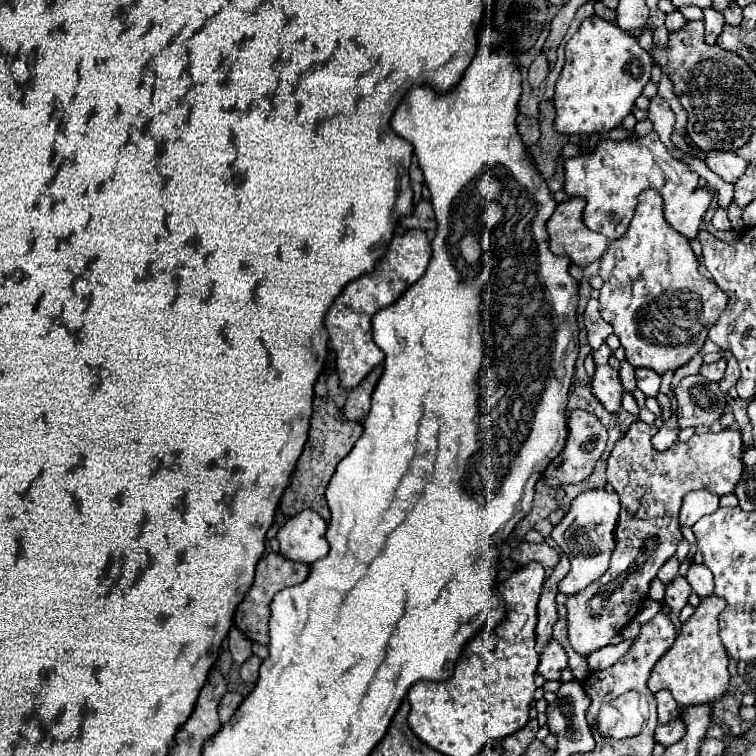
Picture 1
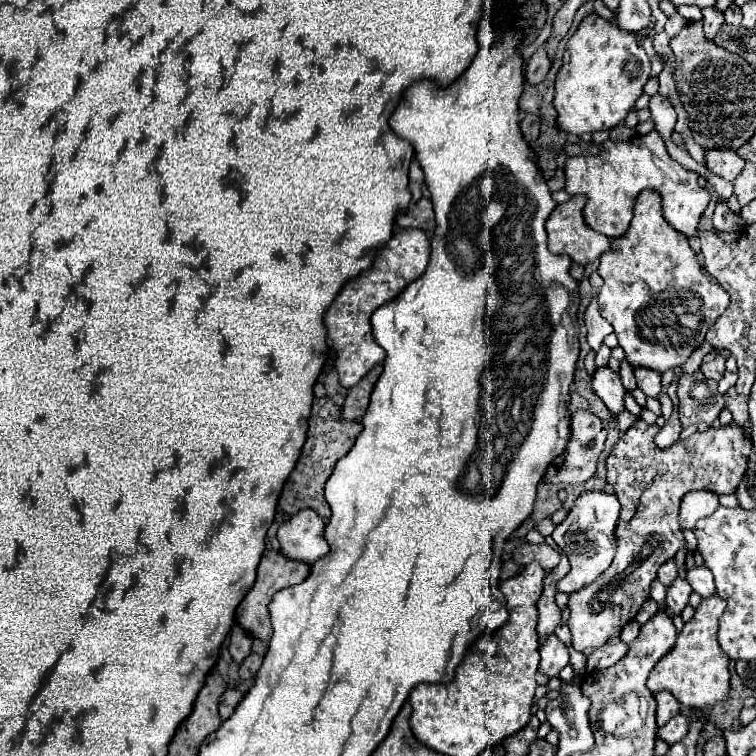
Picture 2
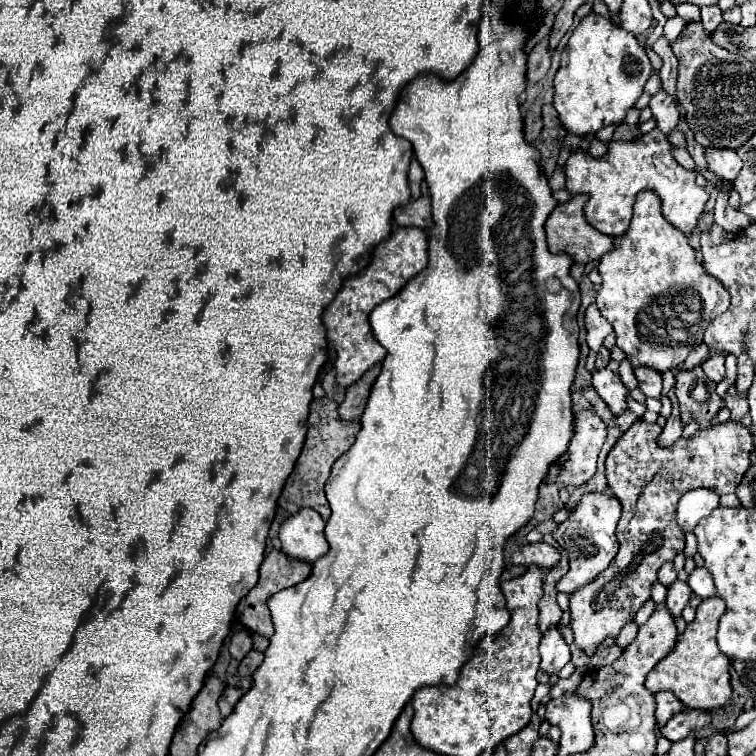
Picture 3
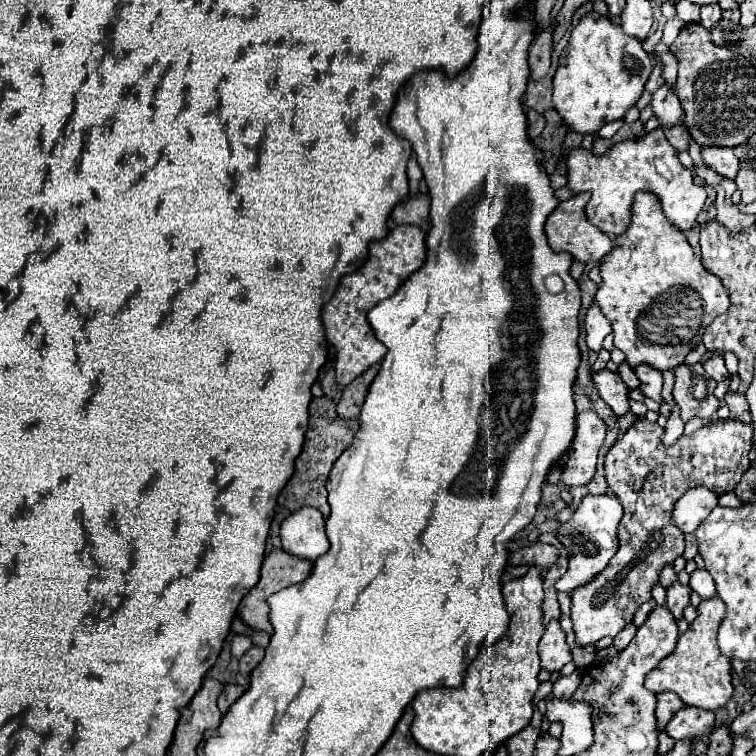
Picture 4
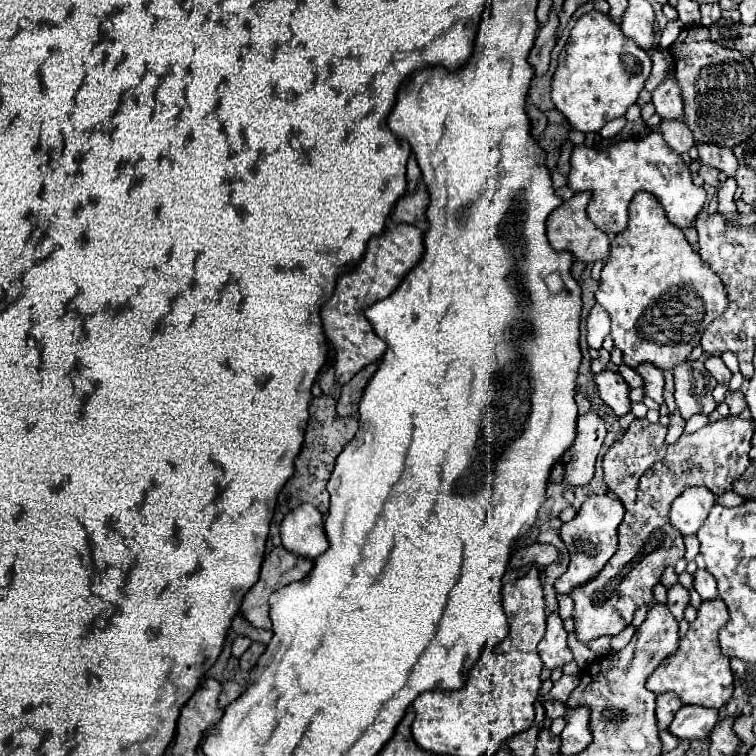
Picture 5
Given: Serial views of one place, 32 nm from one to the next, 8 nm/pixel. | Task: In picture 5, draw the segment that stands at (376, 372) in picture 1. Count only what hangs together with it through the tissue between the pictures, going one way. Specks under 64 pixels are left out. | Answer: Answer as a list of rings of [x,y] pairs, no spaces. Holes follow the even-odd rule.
[[[378,362],[366,366],[366,368],[364,368],[362,372],[358,372],[348,384],[344,384],[342,396],[340,396],[338,406],[336,406],[336,410],[338,410],[340,416],[354,416],[354,414],[358,412],[358,404],[360,404],[360,398],[362,398],[362,394],[364,394],[364,388],[366,388],[368,380],[374,376],[376,368],[378,368]]]

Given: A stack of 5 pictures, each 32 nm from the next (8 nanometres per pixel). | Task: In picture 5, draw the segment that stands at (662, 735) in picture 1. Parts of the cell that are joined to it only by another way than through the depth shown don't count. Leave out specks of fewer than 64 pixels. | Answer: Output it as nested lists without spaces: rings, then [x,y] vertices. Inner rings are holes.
[[[682,706],[668,726],[668,732],[684,740],[704,740],[714,724],[718,722],[718,712],[700,706]]]

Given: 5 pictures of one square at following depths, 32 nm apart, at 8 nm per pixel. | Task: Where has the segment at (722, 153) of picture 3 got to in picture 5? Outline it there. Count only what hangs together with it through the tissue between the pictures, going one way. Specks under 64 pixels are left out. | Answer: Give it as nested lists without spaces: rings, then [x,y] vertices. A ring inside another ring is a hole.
[[[698,144],[698,152],[700,152],[700,160],[706,166],[712,166],[720,172],[724,172],[728,178],[732,178],[738,170],[738,160],[732,152],[732,148],[724,148],[724,146],[714,146],[714,144]]]

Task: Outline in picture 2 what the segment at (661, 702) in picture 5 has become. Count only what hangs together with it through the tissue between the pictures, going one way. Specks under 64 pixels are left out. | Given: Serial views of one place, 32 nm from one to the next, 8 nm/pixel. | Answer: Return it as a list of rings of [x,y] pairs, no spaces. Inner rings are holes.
[[[668,690],[656,692],[656,702],[658,702],[658,724],[660,726],[664,726],[670,718],[674,718],[676,714],[682,712],[680,702]]]

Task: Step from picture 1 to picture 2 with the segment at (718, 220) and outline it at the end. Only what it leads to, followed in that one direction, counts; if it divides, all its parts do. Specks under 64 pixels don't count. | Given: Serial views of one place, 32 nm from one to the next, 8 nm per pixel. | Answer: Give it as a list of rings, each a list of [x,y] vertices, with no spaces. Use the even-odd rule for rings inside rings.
[[[716,204],[716,212],[712,216],[712,222],[714,222],[714,228],[716,230],[738,230],[744,226],[744,220],[742,216],[734,216],[728,208],[728,204]]]

